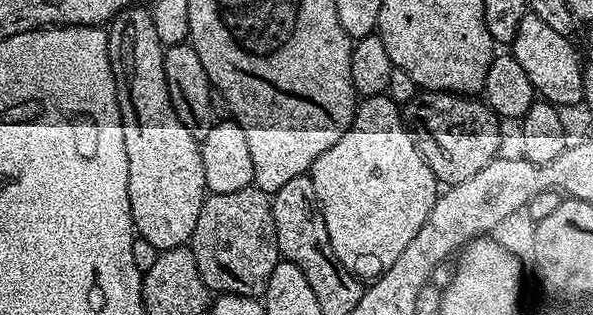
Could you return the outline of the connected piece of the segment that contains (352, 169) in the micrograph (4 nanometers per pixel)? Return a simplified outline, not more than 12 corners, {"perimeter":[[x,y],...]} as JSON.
{"perimeter":[[386,95],[309,176],[337,259],[367,283],[441,192]]}

